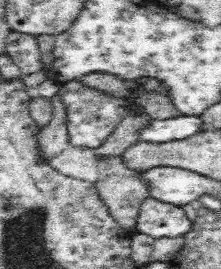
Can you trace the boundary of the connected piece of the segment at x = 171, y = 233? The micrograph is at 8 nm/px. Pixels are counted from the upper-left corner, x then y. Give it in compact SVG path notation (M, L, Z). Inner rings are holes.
M145 198L139 207L134 232L159 237L181 237L192 231L193 225L181 207L155 198Z

